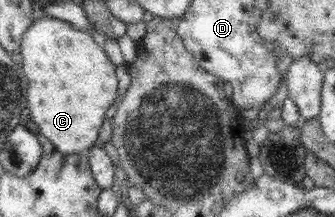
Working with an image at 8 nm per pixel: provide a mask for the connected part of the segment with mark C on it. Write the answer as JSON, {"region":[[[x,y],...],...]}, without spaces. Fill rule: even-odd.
{"region":[[[44,16],[34,19],[22,35],[19,51],[24,58],[24,74],[28,80],[28,108],[32,122],[40,128],[40,134],[52,142],[54,150],[64,154],[87,153],[99,140],[100,128],[106,110],[118,96],[116,68],[104,49],[94,41],[92,35],[78,30],[69,22]]]}

